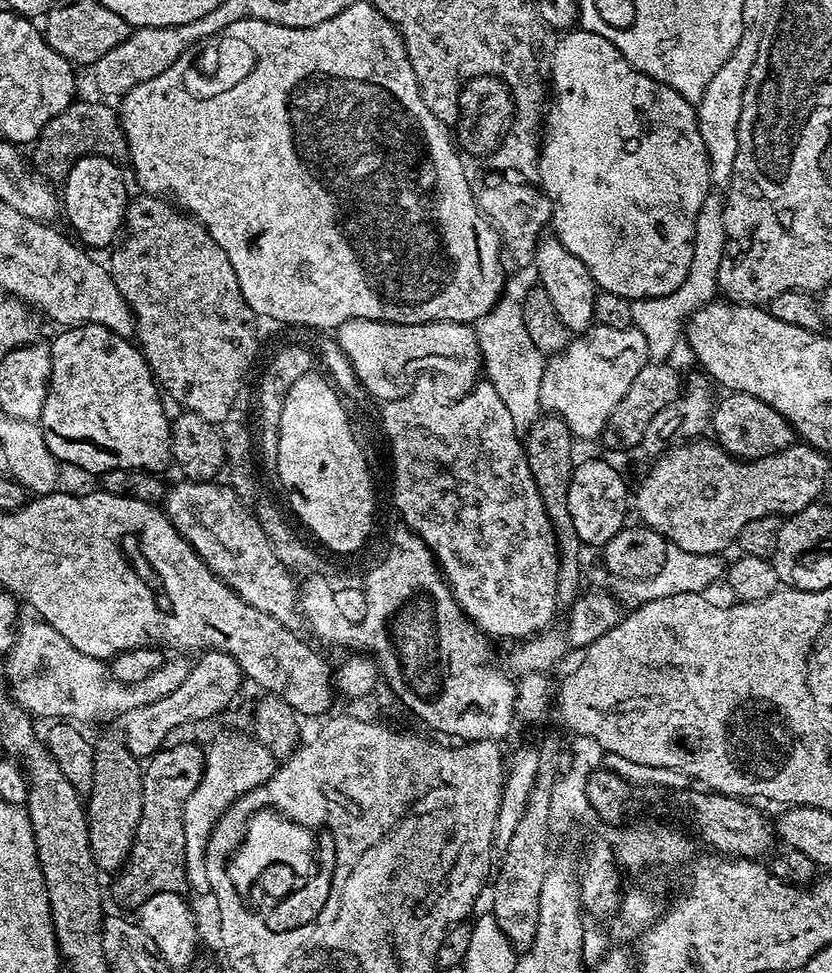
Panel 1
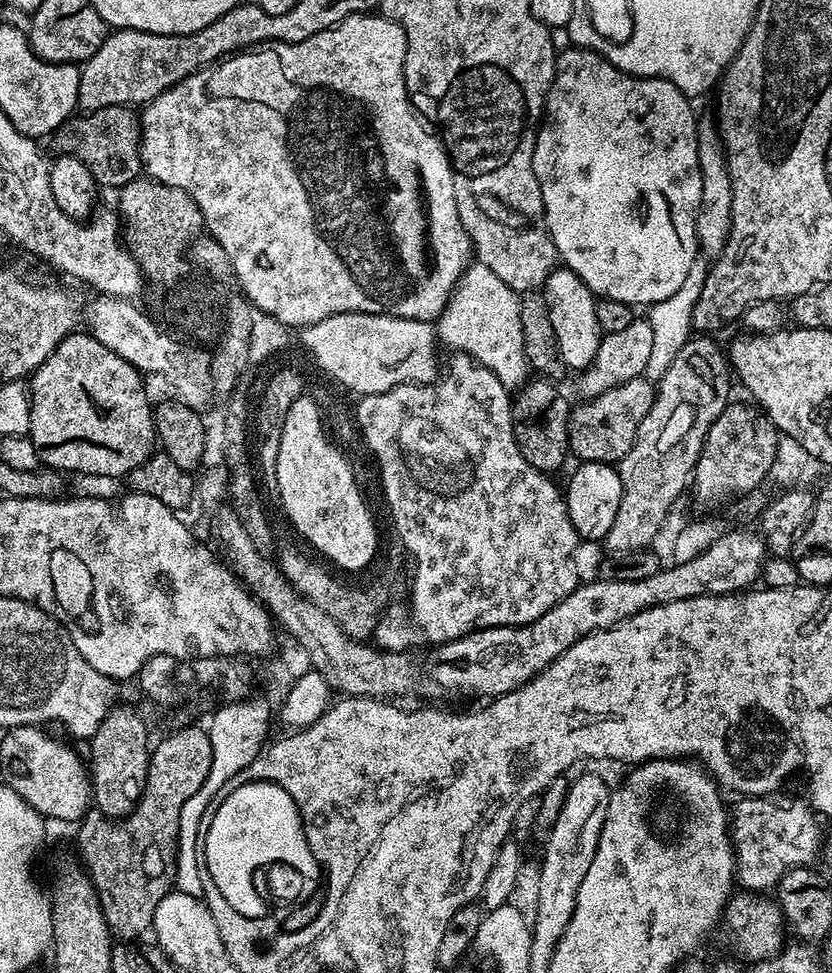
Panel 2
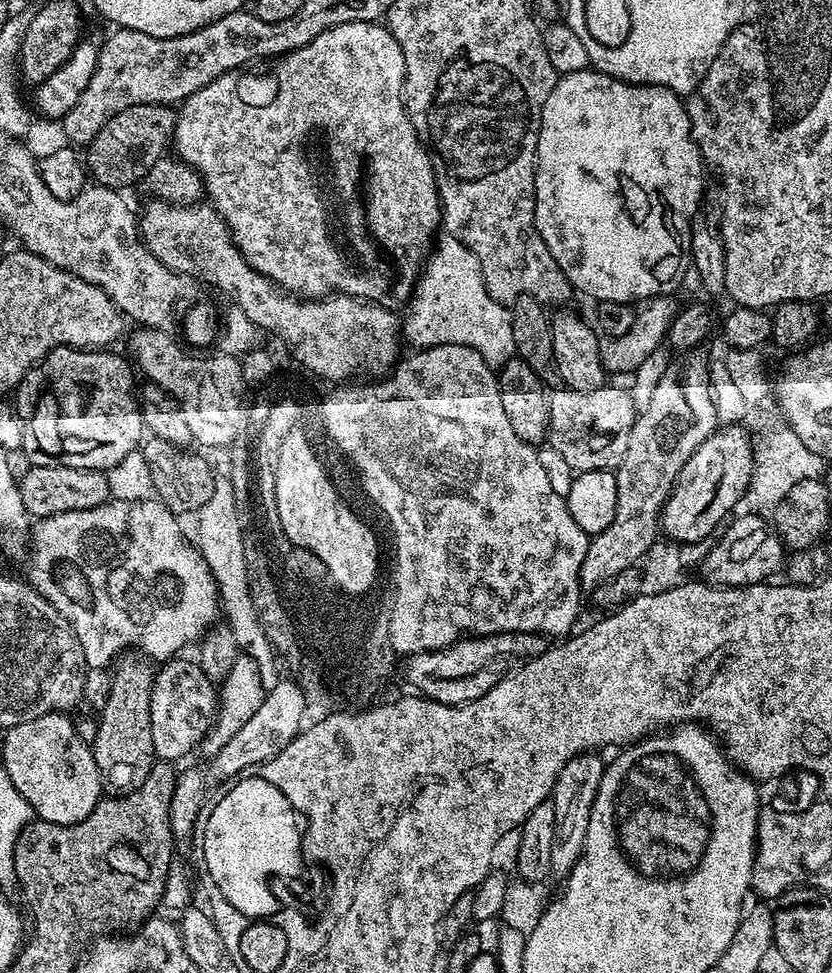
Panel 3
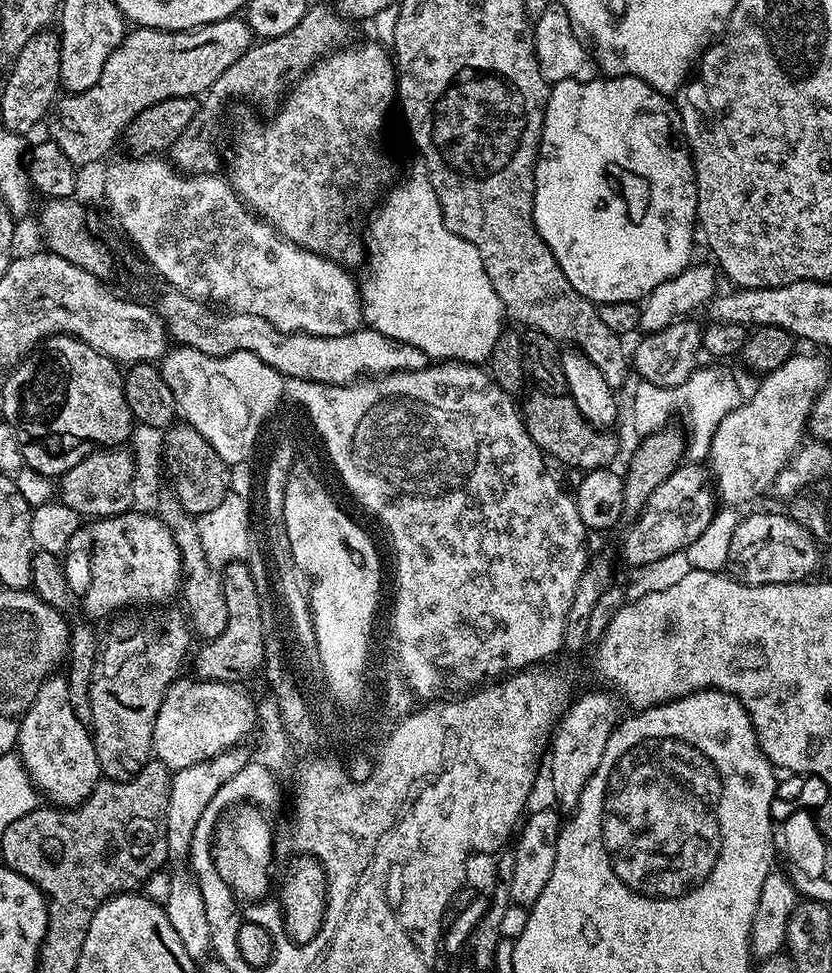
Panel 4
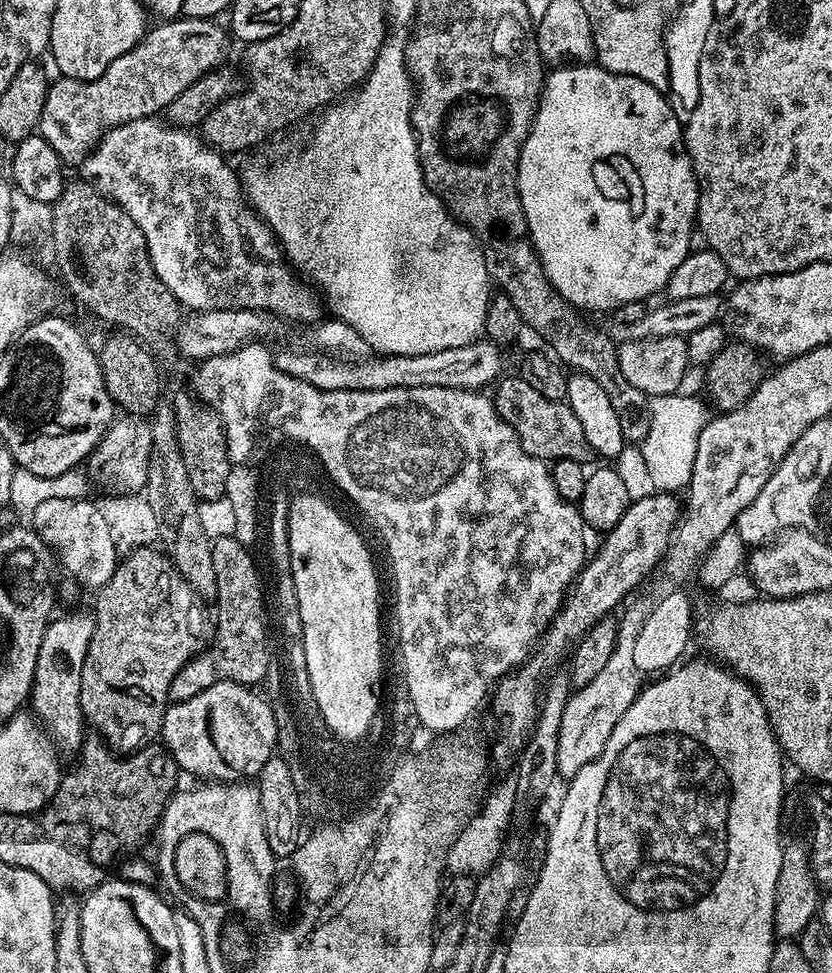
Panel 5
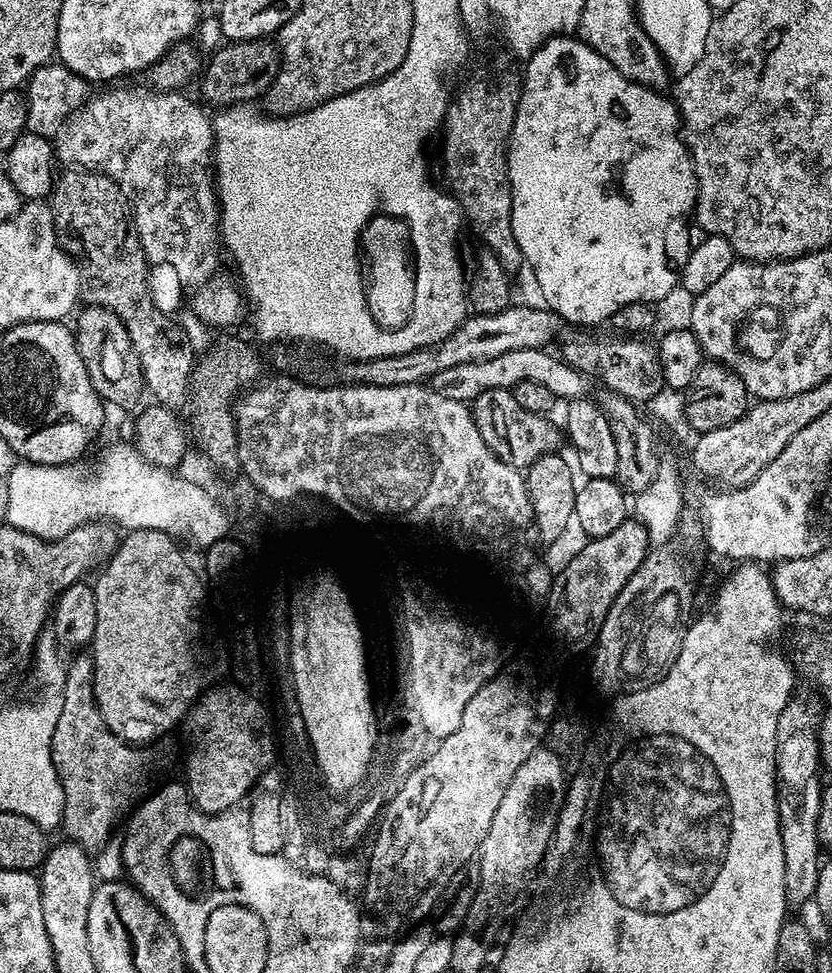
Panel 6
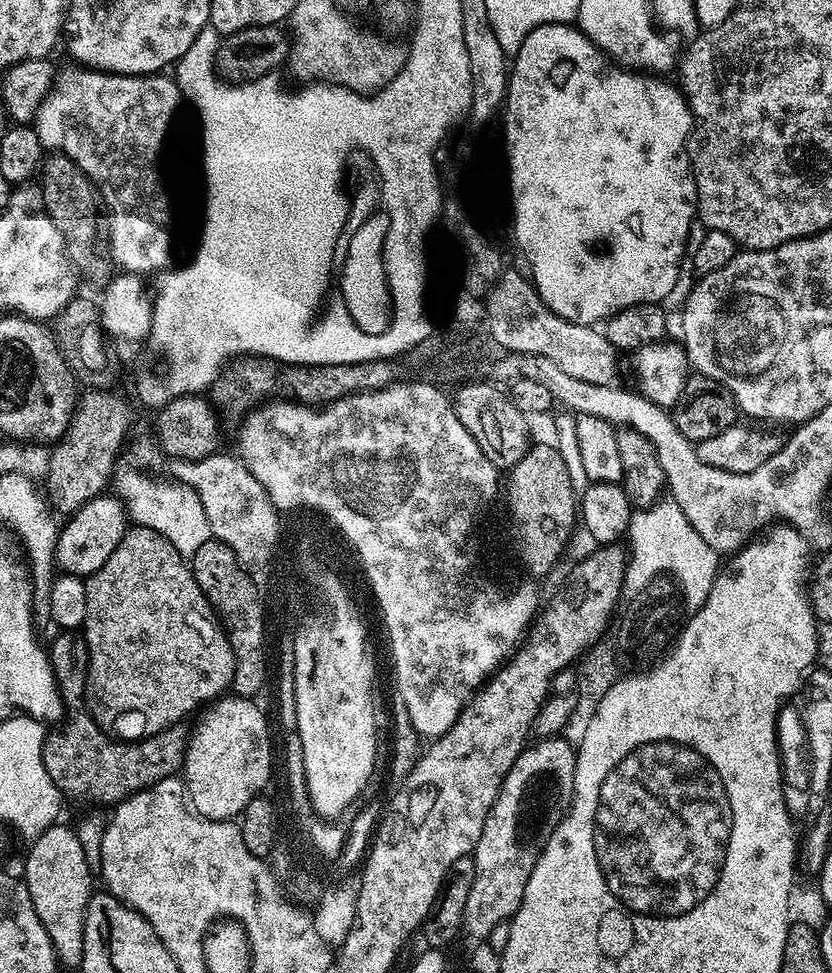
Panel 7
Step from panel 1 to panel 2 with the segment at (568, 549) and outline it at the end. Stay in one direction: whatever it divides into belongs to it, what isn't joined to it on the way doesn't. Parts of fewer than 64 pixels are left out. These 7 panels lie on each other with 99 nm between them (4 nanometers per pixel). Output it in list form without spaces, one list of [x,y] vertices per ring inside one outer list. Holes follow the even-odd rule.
[[[532,378],[515,393],[512,400],[512,433],[516,439],[518,450],[530,466],[534,466],[538,471],[545,474],[553,474],[564,464],[564,459],[569,459],[568,450],[568,418],[570,415],[570,403],[556,388],[557,385],[548,378]]]

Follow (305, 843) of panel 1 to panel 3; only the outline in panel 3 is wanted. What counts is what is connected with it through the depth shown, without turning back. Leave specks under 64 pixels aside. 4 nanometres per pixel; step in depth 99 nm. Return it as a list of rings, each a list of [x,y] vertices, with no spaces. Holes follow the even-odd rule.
[[[241,777],[238,781],[235,781],[232,785],[232,788],[227,792],[225,796],[219,798],[216,803],[211,805],[212,810],[210,814],[205,815],[202,829],[200,832],[200,839],[202,838],[202,856],[204,858],[204,870],[211,876],[214,882],[218,883],[223,889],[222,896],[228,904],[234,906],[236,912],[241,917],[250,917],[252,915],[260,915],[260,913],[272,912],[276,907],[279,907],[280,900],[272,894],[270,888],[269,878],[272,876],[278,876],[277,879],[283,880],[286,878],[302,878],[304,873],[304,862],[302,860],[302,850],[304,846],[302,843],[302,834],[300,829],[298,830],[298,821],[297,813],[294,812],[293,808],[289,804],[289,800],[284,794],[273,783],[266,782],[266,780],[260,777],[253,778],[243,778]]]

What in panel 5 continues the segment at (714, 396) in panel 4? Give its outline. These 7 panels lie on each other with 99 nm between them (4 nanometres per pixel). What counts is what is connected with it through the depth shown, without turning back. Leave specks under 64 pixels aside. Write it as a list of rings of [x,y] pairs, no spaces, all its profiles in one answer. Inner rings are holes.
[[[672,393],[653,396],[649,399],[650,429],[639,447],[650,471],[655,491],[669,494],[687,489],[692,477],[694,457],[697,454],[698,437],[708,424],[710,410],[701,398]]]

